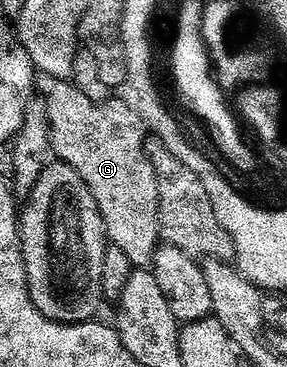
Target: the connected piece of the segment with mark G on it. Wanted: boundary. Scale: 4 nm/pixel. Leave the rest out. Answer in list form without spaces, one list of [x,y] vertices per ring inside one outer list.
[[[54,80],[49,83],[51,86],[46,90],[46,98],[44,97],[44,105],[48,112],[48,124],[50,125],[50,148],[53,157],[60,162],[66,162],[72,168],[76,168],[76,172],[80,172],[80,180],[84,180],[84,184],[88,184],[88,192],[92,192],[92,196],[96,200],[96,208],[102,217],[102,223],[106,229],[106,237],[109,245],[114,246],[127,258],[134,268],[146,268],[154,261],[154,250],[160,244],[158,235],[158,190],[157,176],[154,171],[151,151],[146,146],[146,134],[148,138],[148,130],[138,111],[134,109],[129,101],[121,102],[117,96],[111,96],[105,102],[97,102],[96,100],[88,100],[88,96],[84,96],[84,92],[80,92],[74,87],[73,81],[70,80]]]

